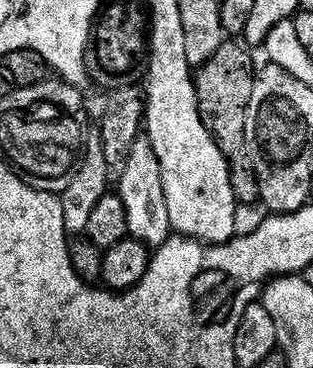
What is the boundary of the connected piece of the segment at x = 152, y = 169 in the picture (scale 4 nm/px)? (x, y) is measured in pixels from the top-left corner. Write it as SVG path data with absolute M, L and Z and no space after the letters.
M141 136L133 146L125 173L119 176L117 192L125 204L129 221L128 235L143 245L156 250L172 237L172 221L169 220L169 206L165 199L164 177L157 154L153 152L151 140Z

